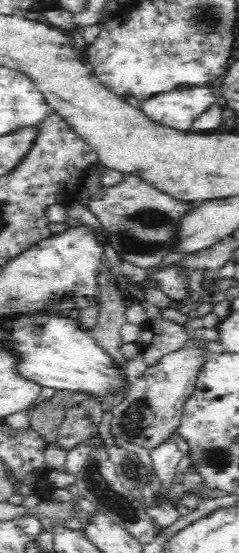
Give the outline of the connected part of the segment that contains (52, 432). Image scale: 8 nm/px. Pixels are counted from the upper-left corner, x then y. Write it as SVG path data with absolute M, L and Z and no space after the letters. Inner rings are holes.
M56 391L55 395L42 404L38 404L30 412L30 424L43 440L48 443L54 443L57 439L60 425L64 422L66 412L70 408L82 404L84 400L92 399L90 393L86 391Z

